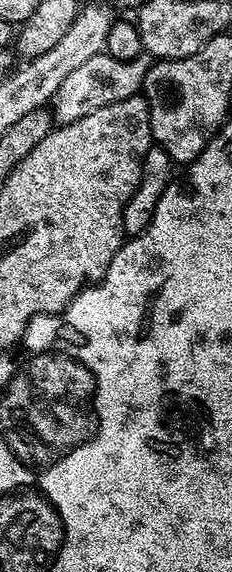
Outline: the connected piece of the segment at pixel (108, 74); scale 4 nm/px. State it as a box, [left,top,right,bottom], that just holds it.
[53,53,152,124]

